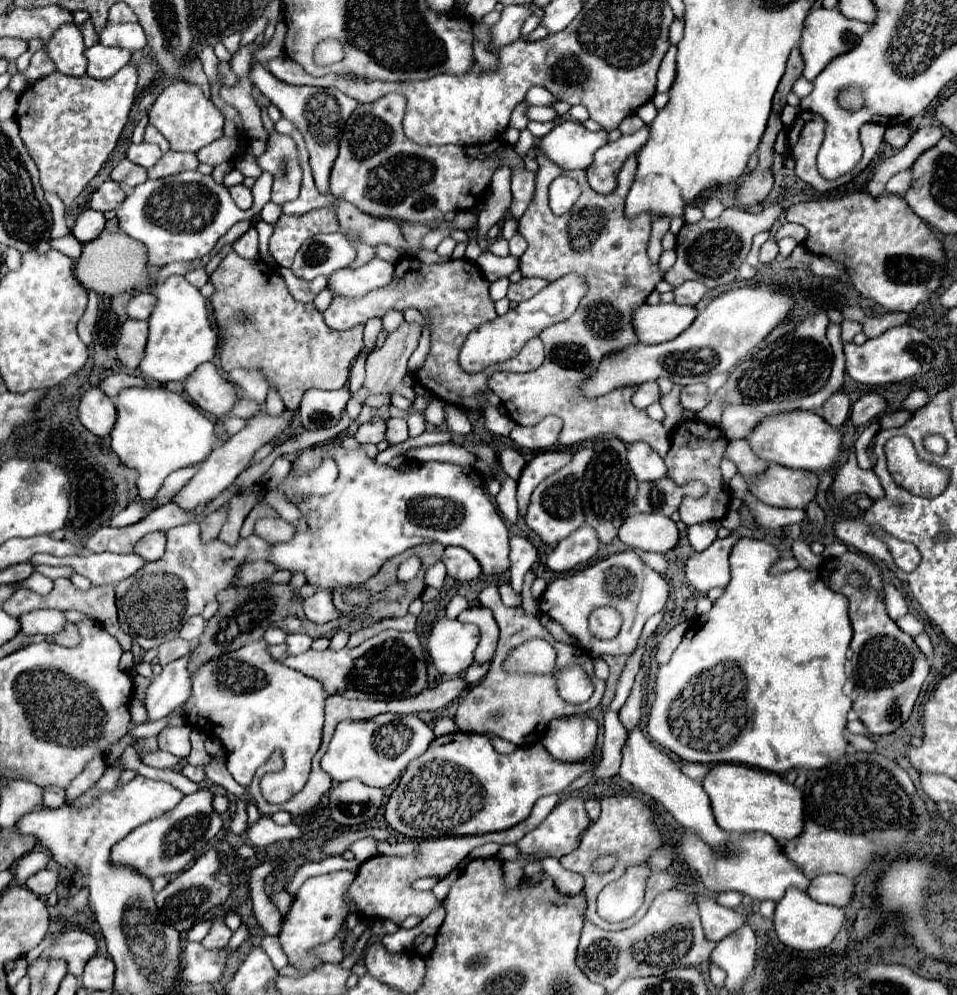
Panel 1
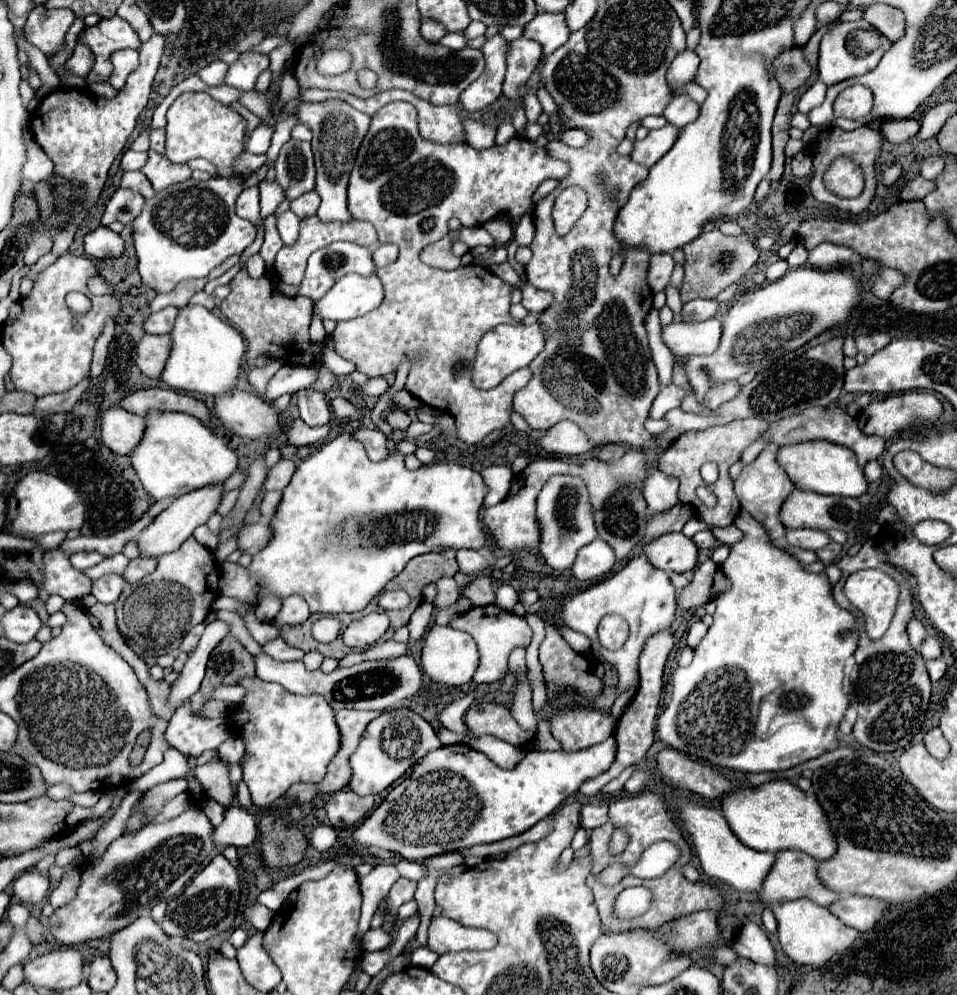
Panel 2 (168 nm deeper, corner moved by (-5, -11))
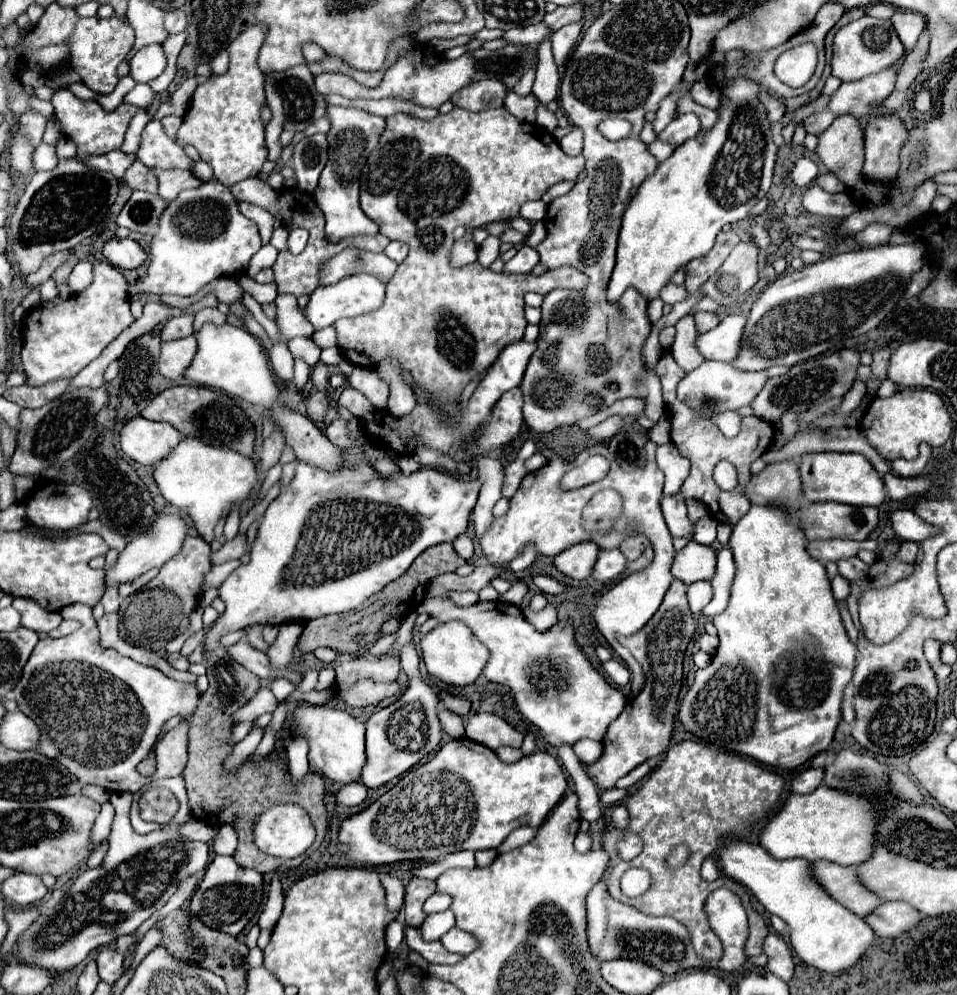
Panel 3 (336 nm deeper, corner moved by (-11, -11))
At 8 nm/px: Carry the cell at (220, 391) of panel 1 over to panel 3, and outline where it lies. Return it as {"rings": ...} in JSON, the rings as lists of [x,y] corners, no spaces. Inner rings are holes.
{"rings":[[[276,405],[272,409],[272,419],[282,427],[286,435],[286,445],[290,445],[300,461],[324,469],[328,473],[340,471],[344,467],[344,453],[304,415]]]}

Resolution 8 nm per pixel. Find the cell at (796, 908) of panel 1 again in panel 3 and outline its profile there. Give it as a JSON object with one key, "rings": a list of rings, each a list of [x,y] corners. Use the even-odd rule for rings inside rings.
{"rings":[[[736,839],[728,841],[728,845],[724,843],[718,861],[722,871],[734,881],[746,885],[768,913],[778,915],[788,923],[792,949],[804,963],[826,973],[844,971],[856,965],[856,961],[860,961],[866,949],[874,943],[876,935],[872,927],[862,917],[858,917],[856,913],[852,913],[826,893],[826,889],[812,875],[810,861],[806,859],[780,861],[774,859],[760,845]]]}

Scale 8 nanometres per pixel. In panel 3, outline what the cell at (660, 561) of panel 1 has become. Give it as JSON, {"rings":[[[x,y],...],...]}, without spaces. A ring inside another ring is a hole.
{"rings":[[[698,581],[692,587],[688,587],[688,601],[690,601],[690,611],[698,615],[702,607],[712,599],[712,585],[708,581]]]}

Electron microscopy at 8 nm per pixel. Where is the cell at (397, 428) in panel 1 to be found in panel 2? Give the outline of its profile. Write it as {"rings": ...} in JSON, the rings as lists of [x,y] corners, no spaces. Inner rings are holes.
{"rings":[[[394,409],[392,413],[388,413],[386,421],[388,421],[388,425],[390,425],[392,429],[402,429],[402,431],[412,423],[410,415],[404,413],[404,411],[400,411],[400,409]]]}

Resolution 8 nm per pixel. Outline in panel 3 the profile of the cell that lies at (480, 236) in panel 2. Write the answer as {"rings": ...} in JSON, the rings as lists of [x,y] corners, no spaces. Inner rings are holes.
{"rings":[[[508,229],[508,231],[504,231],[504,233],[500,235],[500,239],[502,239],[502,241],[512,243],[512,245],[522,245],[526,237],[528,237],[526,233],[520,233],[520,231],[514,231],[514,229]]]}

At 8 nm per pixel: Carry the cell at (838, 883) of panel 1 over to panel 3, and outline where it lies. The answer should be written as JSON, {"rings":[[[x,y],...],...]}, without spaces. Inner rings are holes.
{"rings":[[[886,901],[866,917],[878,937],[900,937],[920,925],[922,919],[924,917],[904,901]]]}

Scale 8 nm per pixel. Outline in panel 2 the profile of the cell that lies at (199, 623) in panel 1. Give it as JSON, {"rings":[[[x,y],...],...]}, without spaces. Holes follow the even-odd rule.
{"rings":[[[200,623],[200,625],[196,625],[190,633],[186,633],[186,637],[182,639],[182,645],[180,645],[180,649],[182,651],[186,651],[186,653],[190,653],[196,645],[198,645],[198,641],[200,641],[200,637],[202,637],[202,629],[204,629],[206,625],[204,623]]]}

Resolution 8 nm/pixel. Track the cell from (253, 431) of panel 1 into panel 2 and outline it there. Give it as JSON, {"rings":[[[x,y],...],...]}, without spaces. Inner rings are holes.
{"rings":[[[206,485],[204,489],[196,489],[190,491],[182,497],[176,497],[140,535],[138,539],[138,547],[142,549],[142,555],[150,555],[150,557],[160,557],[164,553],[170,553],[174,549],[178,549],[196,527],[204,525],[212,513],[216,513],[220,501],[222,501],[222,493],[224,493],[224,485]]]}

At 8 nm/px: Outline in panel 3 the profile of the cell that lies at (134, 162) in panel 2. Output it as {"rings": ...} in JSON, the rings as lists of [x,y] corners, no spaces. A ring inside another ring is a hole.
{"rings":[[[112,151],[112,153],[104,153],[104,155],[96,155],[96,157],[84,157],[84,163],[90,169],[96,171],[108,171],[112,175],[116,175],[118,179],[124,177],[126,169],[132,165],[132,161],[136,159],[136,155],[126,155],[122,151]]]}

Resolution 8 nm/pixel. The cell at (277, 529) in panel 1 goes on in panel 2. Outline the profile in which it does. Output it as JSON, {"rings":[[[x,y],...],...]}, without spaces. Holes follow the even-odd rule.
{"rings":[[[266,523],[246,525],[238,531],[238,547],[254,555],[260,549],[264,549],[264,545],[270,543],[270,537],[272,537],[272,529]]]}

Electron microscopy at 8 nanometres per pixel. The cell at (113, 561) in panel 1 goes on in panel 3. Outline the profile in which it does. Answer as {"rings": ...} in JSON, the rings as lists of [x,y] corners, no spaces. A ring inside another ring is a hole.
{"rings":[[[108,587],[108,589],[104,591],[104,595],[102,595],[100,603],[104,605],[106,613],[114,613],[114,611],[118,611],[118,607],[120,607],[120,597],[118,597],[118,589],[116,589],[116,587]]]}

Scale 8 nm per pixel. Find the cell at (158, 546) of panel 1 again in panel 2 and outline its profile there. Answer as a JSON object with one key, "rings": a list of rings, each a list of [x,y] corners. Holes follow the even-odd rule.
{"rings":[[[136,557],[136,559],[130,559],[130,563],[128,563],[126,571],[124,571],[124,579],[128,583],[140,581],[142,577],[150,575],[156,569],[156,563],[158,563],[156,557]]]}

